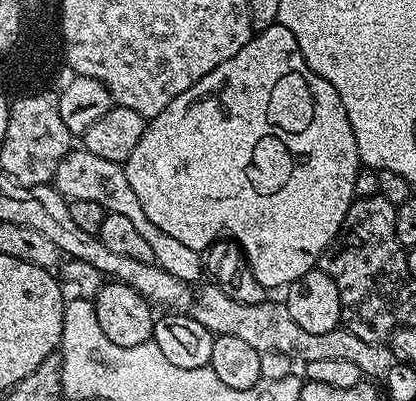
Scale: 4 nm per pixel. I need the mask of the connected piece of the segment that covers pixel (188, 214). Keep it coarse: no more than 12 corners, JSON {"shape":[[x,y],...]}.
{"shape":[[277,22],[173,97],[125,170],[258,283],[312,270],[355,199],[337,89]]}

